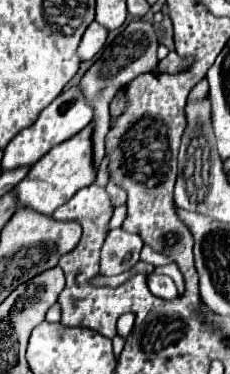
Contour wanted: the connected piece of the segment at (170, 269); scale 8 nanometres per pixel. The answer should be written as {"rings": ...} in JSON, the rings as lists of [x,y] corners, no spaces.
{"rings":[[[170,263],[165,266],[156,267],[153,273],[170,276],[176,284],[178,294],[182,295],[182,293],[184,293],[185,289],[184,279],[176,264]]]}

